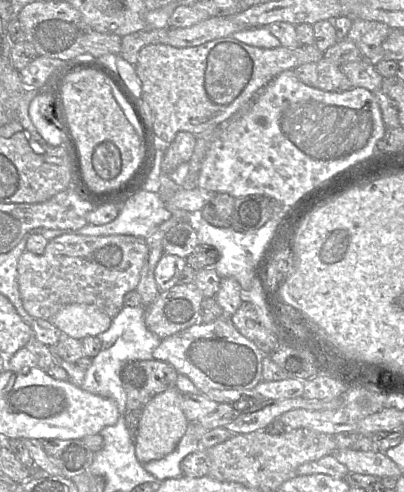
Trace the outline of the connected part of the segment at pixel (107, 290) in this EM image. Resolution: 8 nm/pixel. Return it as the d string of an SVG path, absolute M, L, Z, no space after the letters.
M63 234L52 238L42 254L25 250L17 264L19 293L24 309L33 318L50 320L61 308L68 304L92 304L115 318L124 307L124 296L135 290L147 253L145 238L131 235L88 236Z

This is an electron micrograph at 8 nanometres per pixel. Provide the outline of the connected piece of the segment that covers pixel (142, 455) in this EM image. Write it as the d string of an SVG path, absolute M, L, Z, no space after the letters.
M173 387L154 396L145 406L135 435L135 454L141 464L161 459L177 447L188 425L181 403L182 393Z

